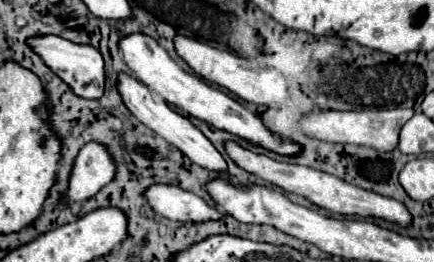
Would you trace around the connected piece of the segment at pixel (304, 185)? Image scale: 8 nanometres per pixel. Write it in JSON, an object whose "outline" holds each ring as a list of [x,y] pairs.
{"outline":[[[227,142],[225,148],[227,148],[227,154],[241,168],[245,168],[247,172],[251,172],[251,174],[259,176],[261,180],[271,182],[271,184],[287,190],[287,192],[305,196],[311,204],[315,204],[319,208],[325,208],[325,210],[329,210],[333,214],[361,216],[361,218],[371,216],[371,218],[387,220],[387,222],[393,222],[393,224],[399,224],[399,226],[411,226],[411,222],[413,222],[411,212],[399,200],[393,200],[393,198],[387,198],[387,196],[381,196],[381,194],[371,194],[369,190],[359,190],[359,186],[351,186],[349,182],[343,182],[341,178],[335,178],[335,176],[331,176],[327,172],[319,172],[319,170],[313,170],[313,168],[307,168],[307,166],[299,166],[299,164],[271,160],[271,158],[267,158],[263,154],[255,154],[251,150],[245,150],[245,148],[241,148],[235,142]]]}

